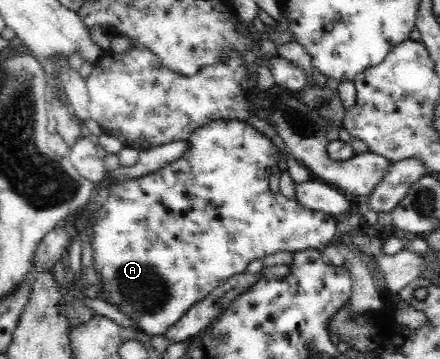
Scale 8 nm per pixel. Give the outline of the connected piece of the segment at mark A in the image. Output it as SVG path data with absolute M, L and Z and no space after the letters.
M216 119L209 123L203 124L201 127L195 128L185 140L185 149L183 153L176 157L170 164L142 176L137 180L130 180L116 184L108 185L108 200L95 213L92 219L91 244L94 252L95 274L99 278L99 286L101 286L101 296L104 300L114 306L118 312L124 314L136 327L136 332L146 334L148 336L164 335L174 325L174 322L181 318L188 307L195 303L198 297L201 297L222 279L230 278L239 272L246 271L247 265L254 259L264 259L269 254L278 252L302 252L306 248L323 250L328 244L335 239L337 233L338 219L323 214L322 212L312 211L304 208L297 200L286 200L282 194L273 196L269 189L268 166L279 165L282 160L280 148L274 144L265 133L259 131L254 125L247 121Z

